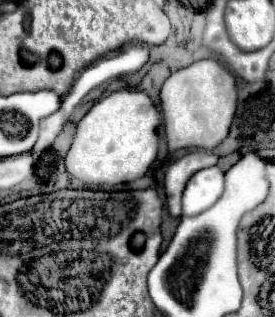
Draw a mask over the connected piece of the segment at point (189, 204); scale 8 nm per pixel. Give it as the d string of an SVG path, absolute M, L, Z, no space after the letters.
M214 165L198 171L186 185L182 197L182 215L198 215L212 207L224 191L224 171Z

